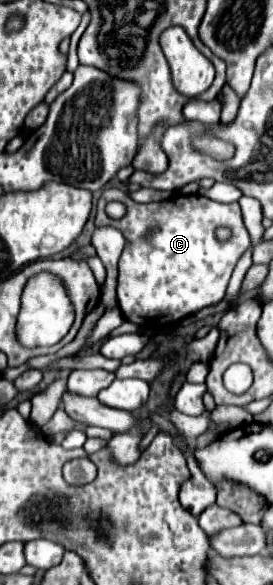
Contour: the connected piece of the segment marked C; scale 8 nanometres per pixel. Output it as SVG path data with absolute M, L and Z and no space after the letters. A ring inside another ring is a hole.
M110 188L104 190L98 200L95 226L114 226L122 230L130 242L118 264L118 306L124 316L138 326L174 324L206 306L218 304L226 294L238 258L250 246L250 234L242 222L240 204L220 204L200 194L138 204L130 200L126 192ZM112 200L126 204L128 212L122 220L112 220L107 216L106 204ZM218 226L232 228L234 234L228 242L216 240L214 230ZM148 230L156 232L146 242L144 234Z

